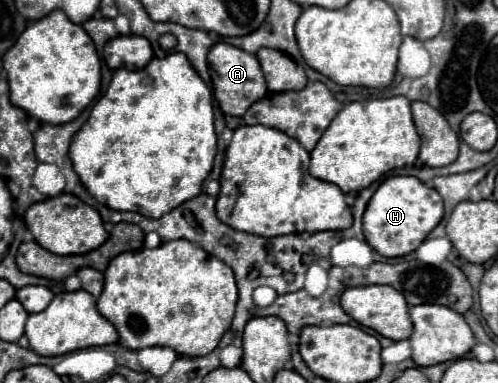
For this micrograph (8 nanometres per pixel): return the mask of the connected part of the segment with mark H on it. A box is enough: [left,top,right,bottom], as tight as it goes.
[363,176,443,258]

